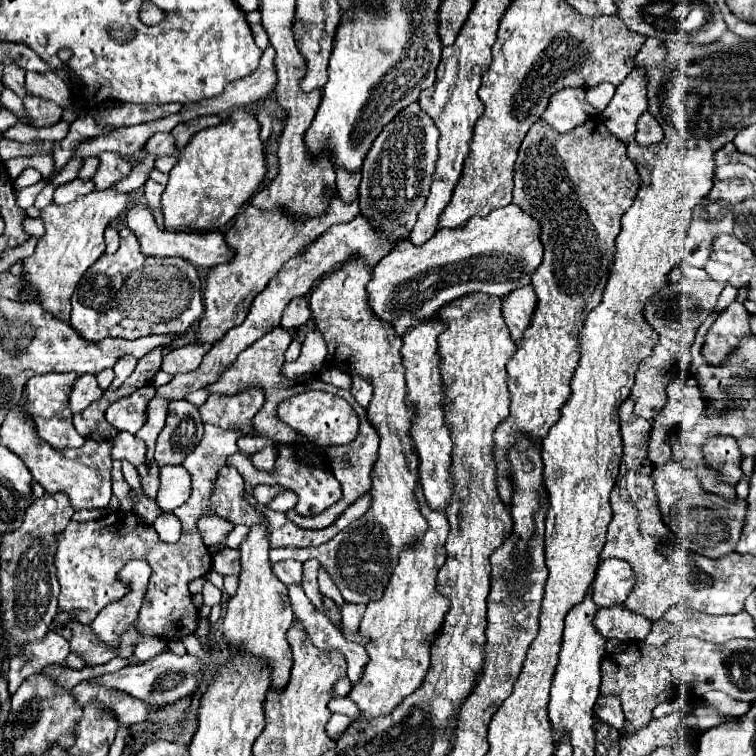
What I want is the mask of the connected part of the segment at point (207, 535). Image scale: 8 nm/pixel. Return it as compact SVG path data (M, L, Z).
M201 516L197 520L197 528L199 528L199 534L203 536L205 546L219 544L233 530L233 526L229 522L221 520L221 518L213 518L213 516Z

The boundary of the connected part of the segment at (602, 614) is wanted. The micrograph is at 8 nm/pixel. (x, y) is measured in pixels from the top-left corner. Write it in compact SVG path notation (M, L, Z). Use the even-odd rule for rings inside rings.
M611 606L597 610L593 624L603 638L617 638L621 642L641 642L651 630L651 620L629 610L627 606Z

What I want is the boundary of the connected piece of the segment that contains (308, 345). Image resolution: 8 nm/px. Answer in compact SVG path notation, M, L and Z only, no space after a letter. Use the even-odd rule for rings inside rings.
M311 328L303 342L301 356L291 364L285 362L285 366L281 368L281 374L285 374L287 378L315 374L321 370L325 362L325 354L327 354L327 346L325 346L325 340L321 338L321 332L315 332L315 328Z

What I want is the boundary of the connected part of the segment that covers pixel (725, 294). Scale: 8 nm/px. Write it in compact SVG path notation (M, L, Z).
M725 286L725 290L723 290L721 296L719 296L717 308L725 308L727 304L731 304L731 302L735 302L735 300L737 300L737 288L735 288L735 286Z

